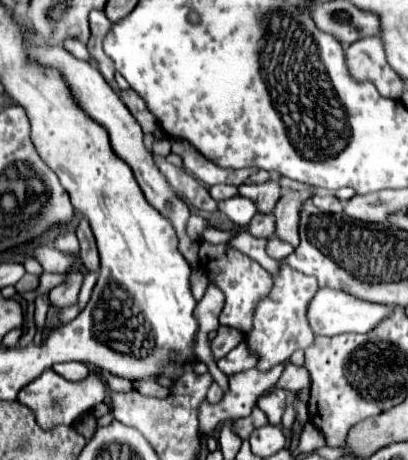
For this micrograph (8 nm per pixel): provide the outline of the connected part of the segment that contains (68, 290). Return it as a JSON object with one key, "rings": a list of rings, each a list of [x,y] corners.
{"rings":[[[71,271],[69,273],[69,279],[57,287],[53,287],[49,291],[49,301],[53,307],[57,309],[63,309],[63,307],[69,307],[77,301],[77,295],[79,295],[79,289],[81,289],[81,283],[83,283],[83,273],[79,271]]]}

